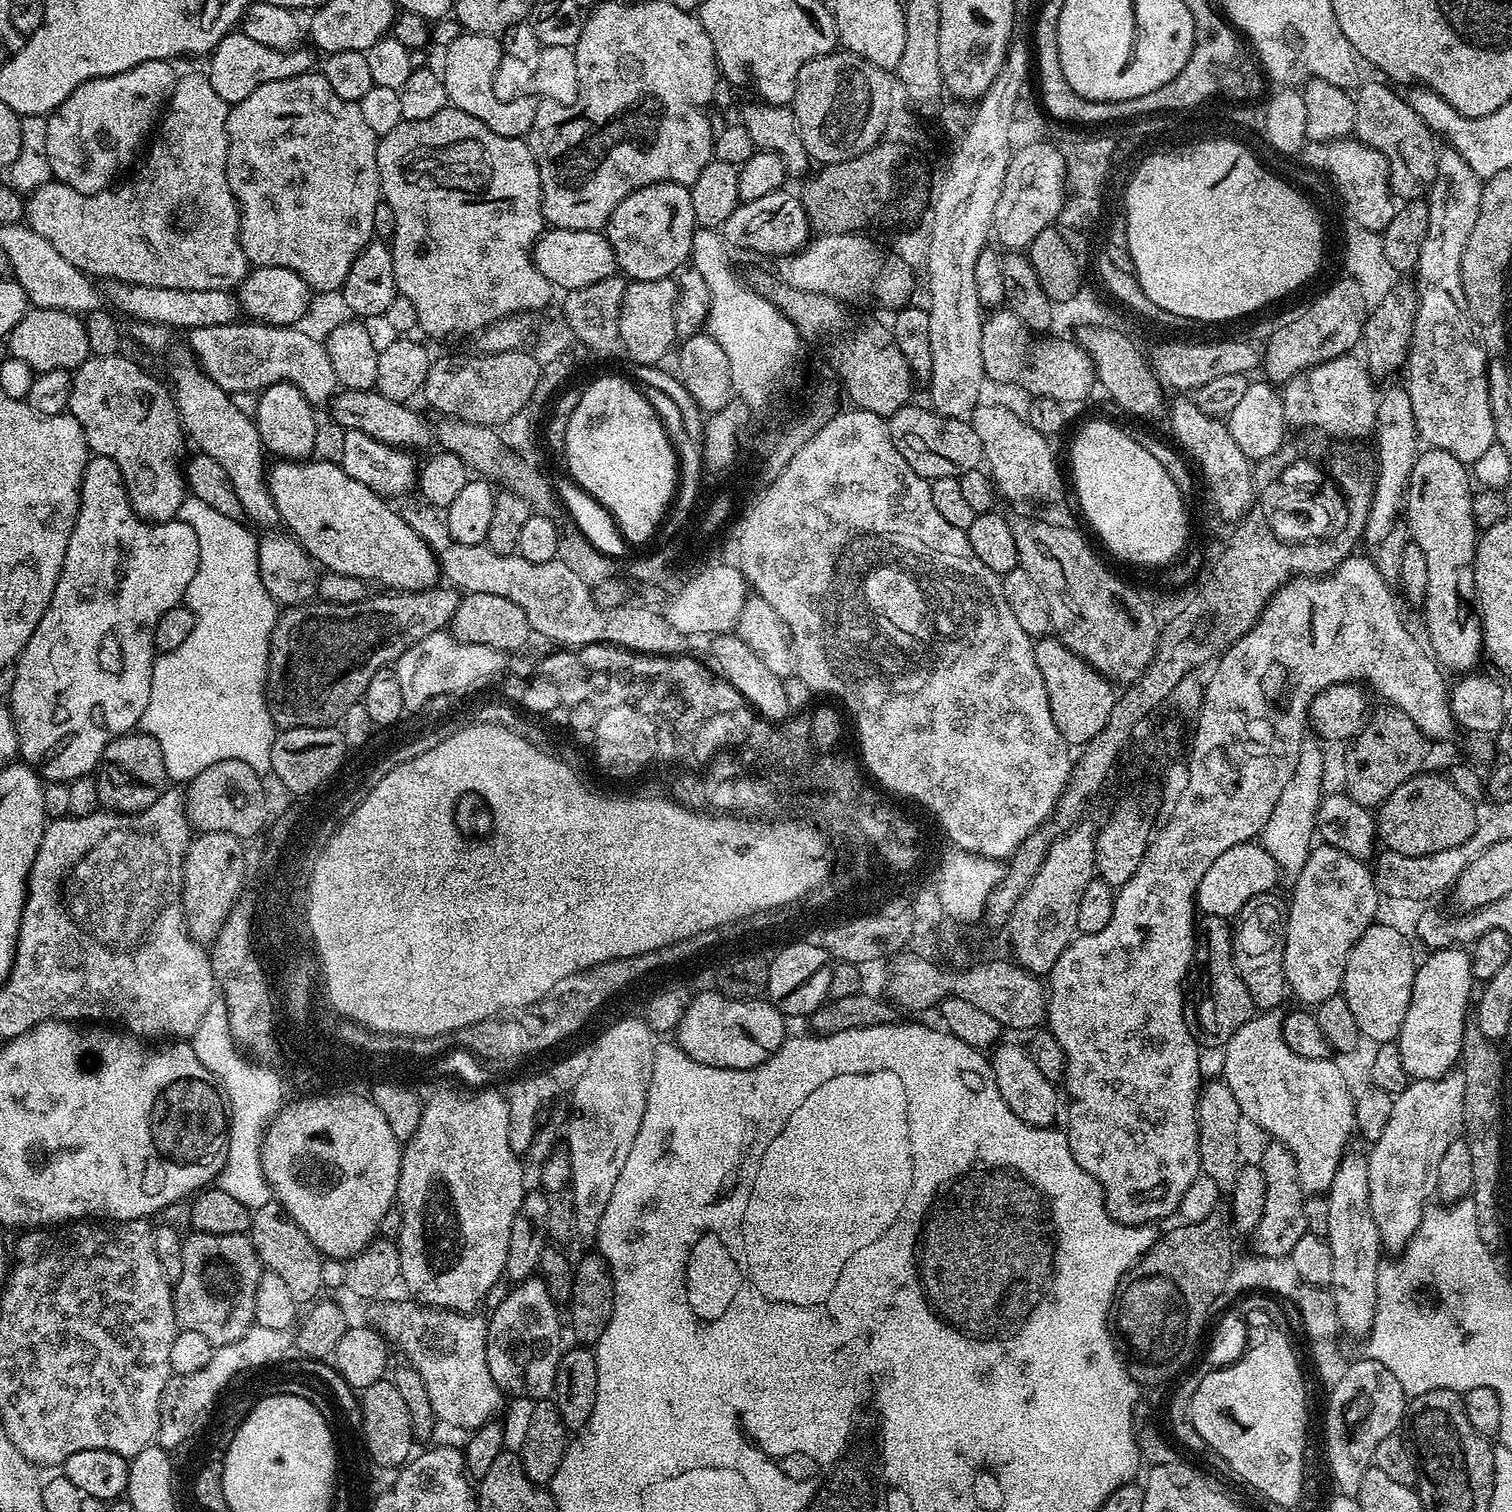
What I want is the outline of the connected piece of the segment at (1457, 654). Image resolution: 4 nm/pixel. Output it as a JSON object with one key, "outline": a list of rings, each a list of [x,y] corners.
{"outline":[[[1428,448],[1417,455],[1406,493],[1406,514],[1408,510],[1406,523],[1411,543],[1416,544],[1418,550],[1422,550],[1422,554],[1426,557],[1426,594],[1422,605],[1424,628],[1428,631],[1426,644],[1431,655],[1445,669],[1453,668],[1456,674],[1471,673],[1475,669],[1472,667],[1482,660],[1484,650],[1484,631],[1480,628],[1478,609],[1474,603],[1476,598],[1474,558],[1478,529],[1472,517],[1473,495],[1469,465],[1454,458],[1454,454],[1446,450]]]}

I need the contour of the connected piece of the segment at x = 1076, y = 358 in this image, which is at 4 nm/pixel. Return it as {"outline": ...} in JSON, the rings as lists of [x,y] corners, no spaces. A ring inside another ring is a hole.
{"outline":[[[1012,312],[1012,318],[996,318],[981,330],[981,356],[985,377],[996,384],[1017,384],[1033,397],[1059,400],[1064,406],[1084,400],[1097,387],[1096,371],[1088,353],[1075,339],[1059,340],[1049,335],[1037,338]],[[1048,339],[1049,340],[1044,340]]]}

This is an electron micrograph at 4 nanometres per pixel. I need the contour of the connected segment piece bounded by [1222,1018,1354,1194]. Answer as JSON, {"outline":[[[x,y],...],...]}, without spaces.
{"outline":[[[1253,1018],[1246,1025],[1248,1040],[1233,1038],[1223,1045],[1224,1073],[1222,1079],[1227,1084],[1230,1094],[1238,1102],[1241,1113],[1248,1116],[1264,1132],[1269,1132],[1277,1144],[1284,1144],[1296,1159],[1300,1185],[1305,1193],[1327,1193],[1338,1170],[1340,1160],[1349,1147],[1348,1139],[1354,1136],[1354,1096],[1348,1093],[1348,1080],[1344,1072],[1332,1058],[1315,1060],[1302,1058],[1290,1050],[1284,1041],[1284,1033],[1279,1027],[1264,1028],[1260,1032],[1259,1019]]]}

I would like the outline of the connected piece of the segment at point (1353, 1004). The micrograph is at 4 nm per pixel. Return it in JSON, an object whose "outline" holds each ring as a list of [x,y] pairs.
{"outline":[[[1373,923],[1350,949],[1348,960],[1344,966],[1342,995],[1350,1006],[1350,1014],[1354,1014],[1354,1022],[1358,1022],[1361,1037],[1372,1039],[1376,1044],[1387,1044],[1395,1041],[1402,1030],[1402,1022],[1406,1018],[1406,1010],[1410,1006],[1410,994],[1414,986],[1414,978],[1418,967],[1418,956],[1412,953],[1408,945],[1409,937],[1405,933],[1394,930],[1391,926]]]}

